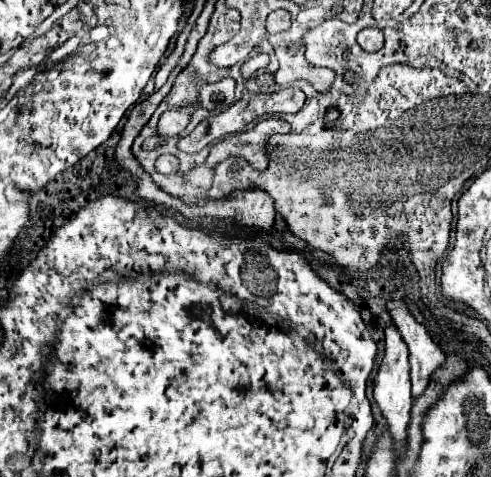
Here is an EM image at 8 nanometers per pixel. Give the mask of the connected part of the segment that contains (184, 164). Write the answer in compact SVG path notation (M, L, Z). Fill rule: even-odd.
M204 149L202 153L194 153L194 155L176 155L176 157L180 159L180 171L188 171L188 169L192 169L194 165L202 163L202 161L206 159L206 155L208 155L208 149Z

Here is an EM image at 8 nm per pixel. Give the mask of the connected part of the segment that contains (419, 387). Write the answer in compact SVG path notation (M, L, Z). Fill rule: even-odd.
M398 289L392 295L392 299L388 301L388 309L390 309L392 319L396 323L396 329L400 331L400 335L402 335L404 343L408 345L408 351L410 351L412 397L416 399L426 391L432 373L442 367L446 357L444 357L442 349L432 341L426 327L420 325L410 315L410 311L406 309L402 297L404 297L404 289Z

